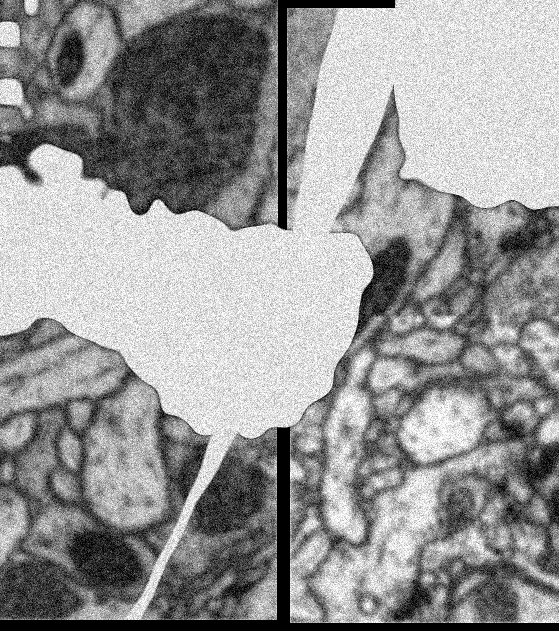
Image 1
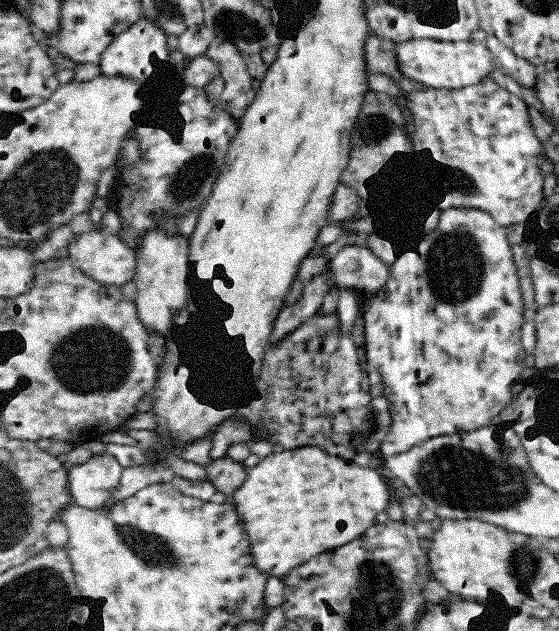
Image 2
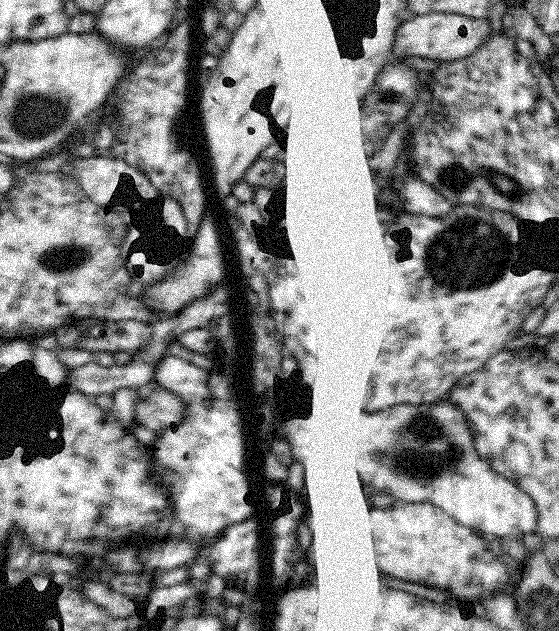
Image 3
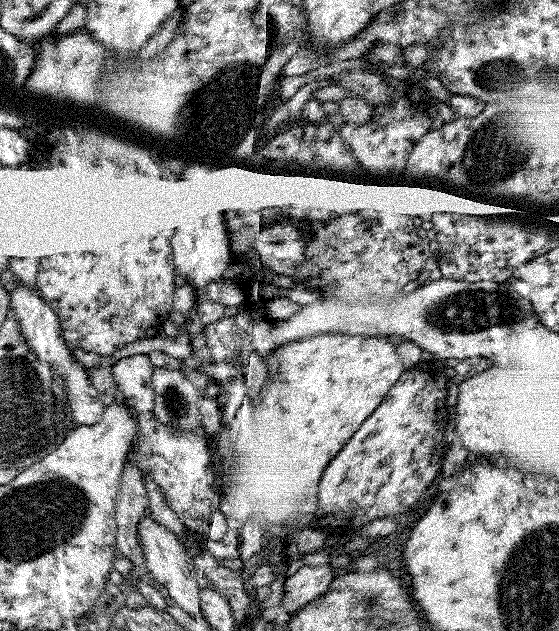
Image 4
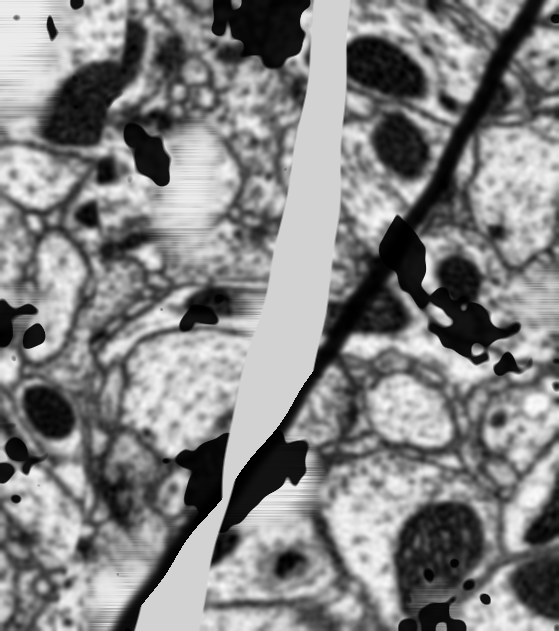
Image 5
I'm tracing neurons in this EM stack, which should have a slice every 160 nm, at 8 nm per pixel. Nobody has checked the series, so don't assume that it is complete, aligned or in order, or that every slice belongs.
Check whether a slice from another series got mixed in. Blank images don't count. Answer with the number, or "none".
1

